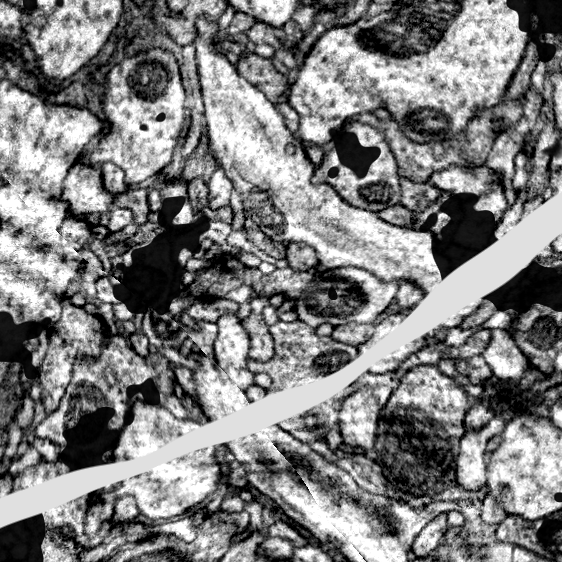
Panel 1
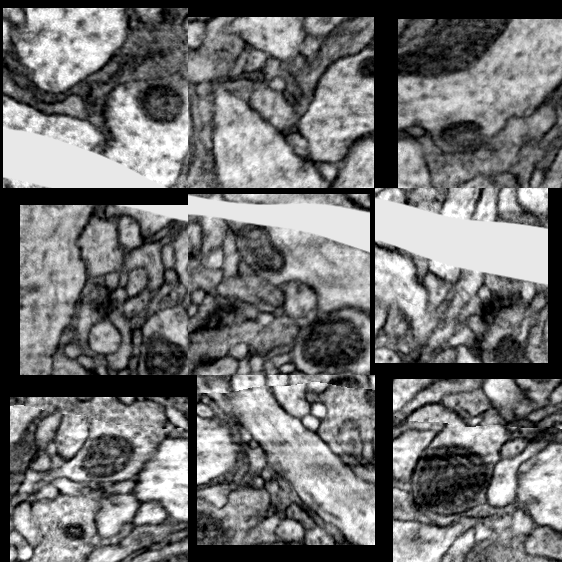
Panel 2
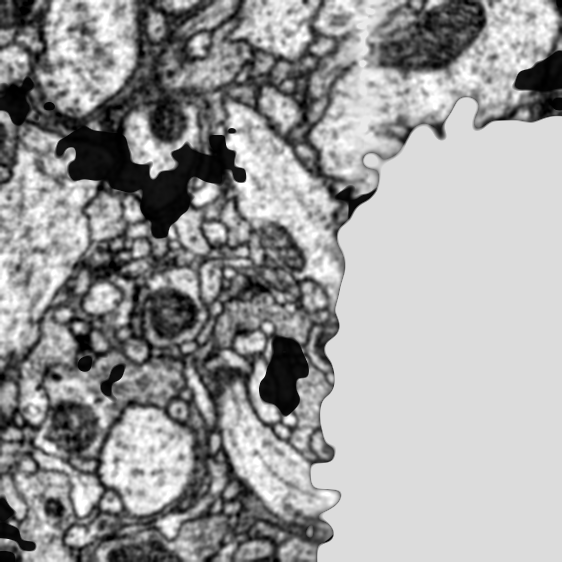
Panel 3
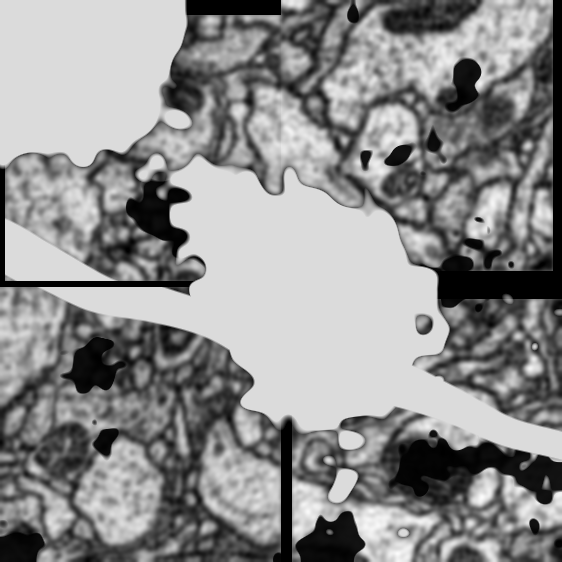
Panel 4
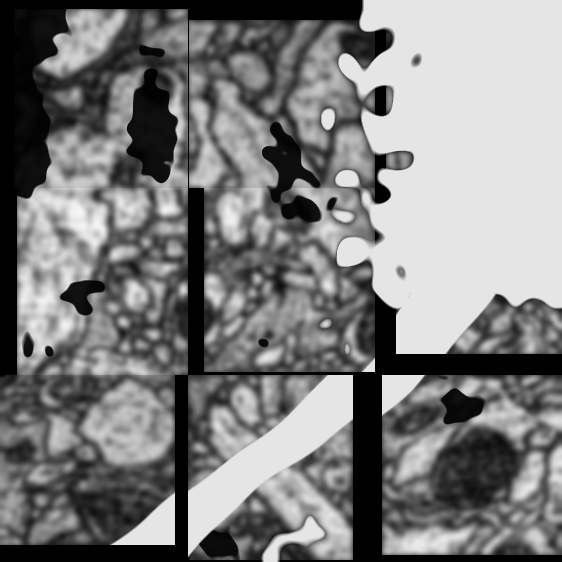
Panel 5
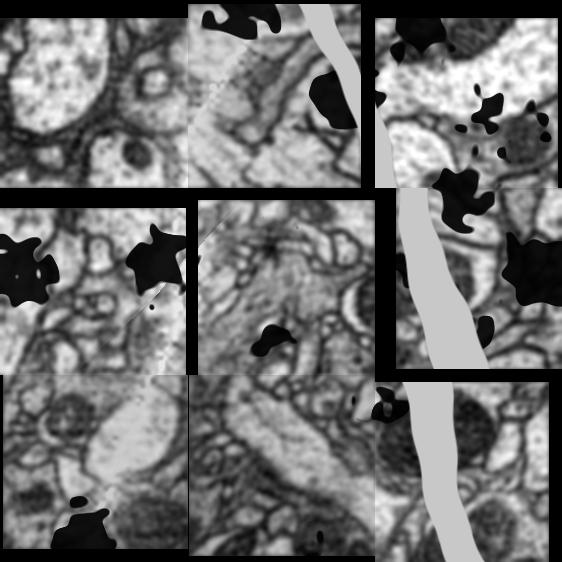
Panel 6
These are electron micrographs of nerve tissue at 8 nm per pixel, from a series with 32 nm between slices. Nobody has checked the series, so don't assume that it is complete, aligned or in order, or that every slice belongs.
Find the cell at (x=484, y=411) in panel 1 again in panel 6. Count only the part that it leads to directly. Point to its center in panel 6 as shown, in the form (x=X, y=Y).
(x=517, y=408)

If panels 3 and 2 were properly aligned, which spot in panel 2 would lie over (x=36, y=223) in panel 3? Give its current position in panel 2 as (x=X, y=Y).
(x=28, y=259)

